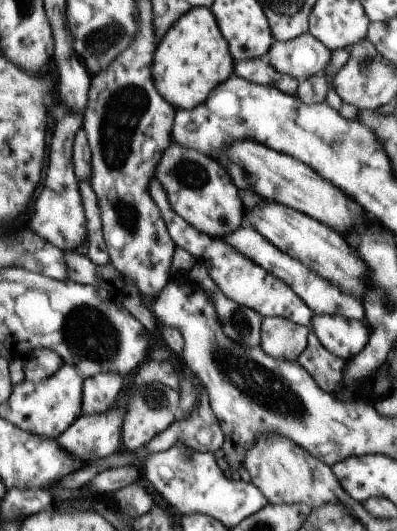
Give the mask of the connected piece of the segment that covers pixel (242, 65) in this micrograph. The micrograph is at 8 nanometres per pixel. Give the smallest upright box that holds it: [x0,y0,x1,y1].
[232,58,298,95]

